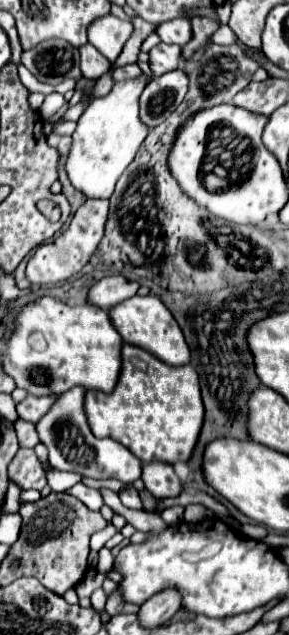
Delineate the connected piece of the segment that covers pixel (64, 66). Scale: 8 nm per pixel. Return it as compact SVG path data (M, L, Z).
M49 39L31 51L23 51L21 63L39 81L49 85L59 85L65 79L81 79L79 49L63 39Z

